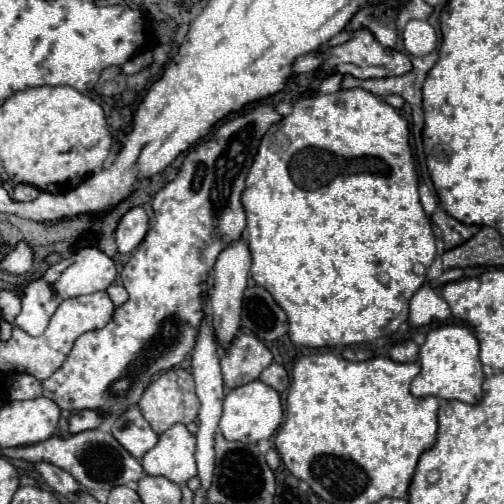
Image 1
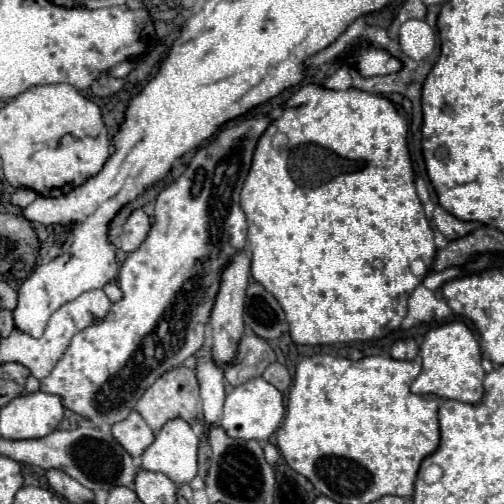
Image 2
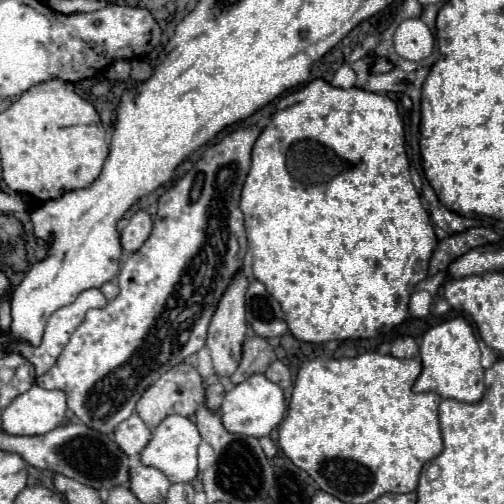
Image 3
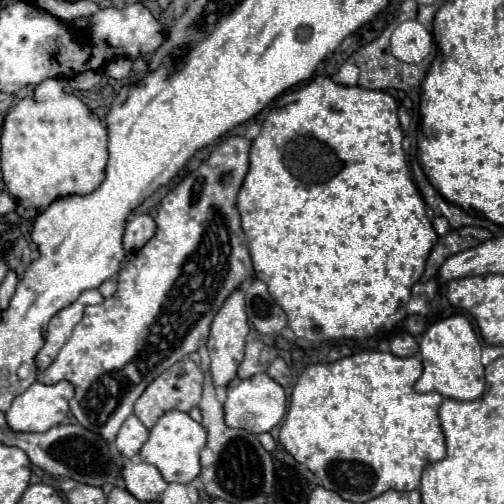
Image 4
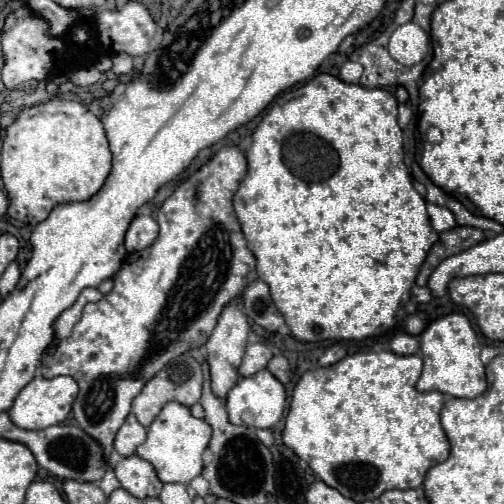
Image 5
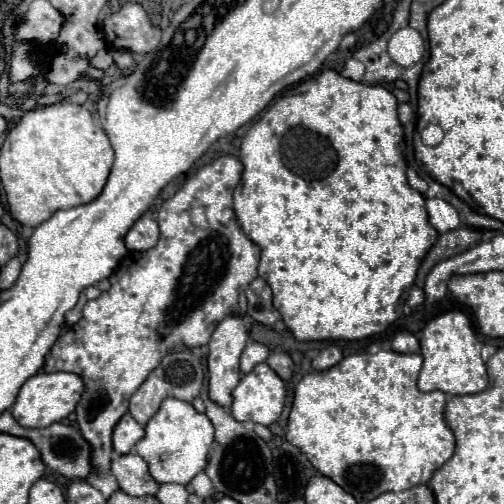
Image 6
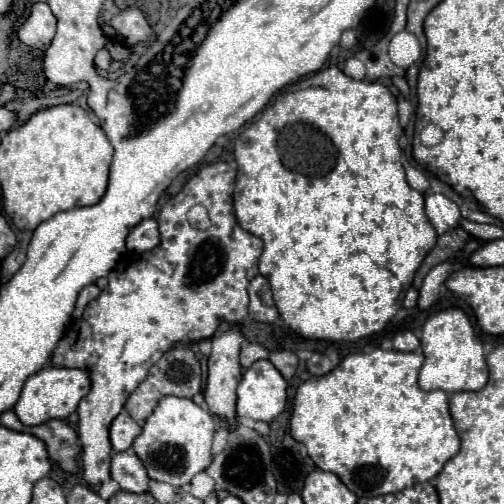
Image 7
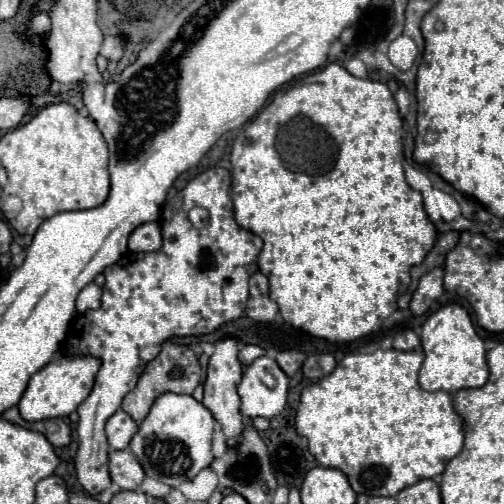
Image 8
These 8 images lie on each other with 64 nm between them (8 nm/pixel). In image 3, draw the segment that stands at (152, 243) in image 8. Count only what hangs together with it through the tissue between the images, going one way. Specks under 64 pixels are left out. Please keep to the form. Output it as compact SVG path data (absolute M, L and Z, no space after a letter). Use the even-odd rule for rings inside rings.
M138 210L130 218L128 226L120 234L122 248L126 252L136 252L146 242L146 238L150 236L150 232L152 232L152 220L150 220L150 216L144 210Z

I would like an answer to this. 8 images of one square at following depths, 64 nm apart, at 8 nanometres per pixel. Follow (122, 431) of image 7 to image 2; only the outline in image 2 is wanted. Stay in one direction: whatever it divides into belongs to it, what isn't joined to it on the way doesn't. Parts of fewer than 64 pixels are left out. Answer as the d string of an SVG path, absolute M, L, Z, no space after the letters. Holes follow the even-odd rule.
M132 410L126 420L116 422L112 426L112 434L134 458L142 456L142 452L154 442L154 432L136 410Z

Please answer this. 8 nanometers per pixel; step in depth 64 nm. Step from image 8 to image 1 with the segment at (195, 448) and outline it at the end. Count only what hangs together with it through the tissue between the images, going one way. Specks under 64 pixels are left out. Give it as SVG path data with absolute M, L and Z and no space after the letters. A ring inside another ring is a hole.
M174 424L160 434L158 444L142 458L144 472L148 476L164 476L176 484L184 484L196 476L194 448L196 438L184 424Z

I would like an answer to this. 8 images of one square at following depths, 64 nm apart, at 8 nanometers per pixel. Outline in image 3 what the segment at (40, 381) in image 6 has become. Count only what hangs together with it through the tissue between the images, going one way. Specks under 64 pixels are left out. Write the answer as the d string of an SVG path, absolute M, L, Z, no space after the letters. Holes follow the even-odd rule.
M32 386L2 410L2 428L14 436L40 436L54 430L66 416L66 394Z

